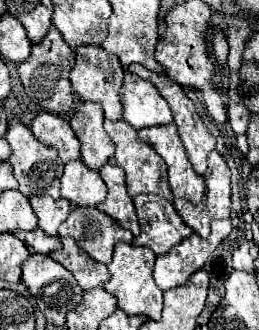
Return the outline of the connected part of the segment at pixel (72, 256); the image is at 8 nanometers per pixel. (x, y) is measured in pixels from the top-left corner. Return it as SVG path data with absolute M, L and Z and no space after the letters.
M61 238L61 242L63 248L53 252L51 256L75 276L75 280L83 290L103 286L105 280L109 280L107 266L93 260L73 238Z

